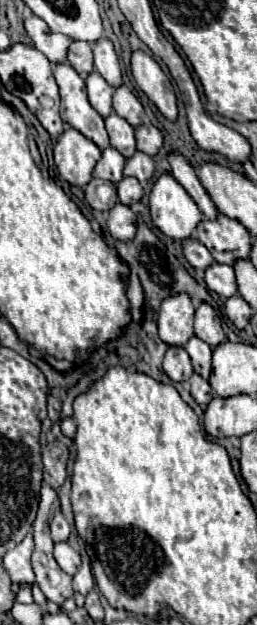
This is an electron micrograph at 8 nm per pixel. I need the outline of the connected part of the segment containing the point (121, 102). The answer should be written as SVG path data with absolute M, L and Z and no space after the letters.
M122 84L122 86L118 86L114 90L112 102L114 102L114 112L118 116L126 118L132 126L138 126L138 124L144 122L144 108L142 108L140 100L132 94L132 90L126 84Z

